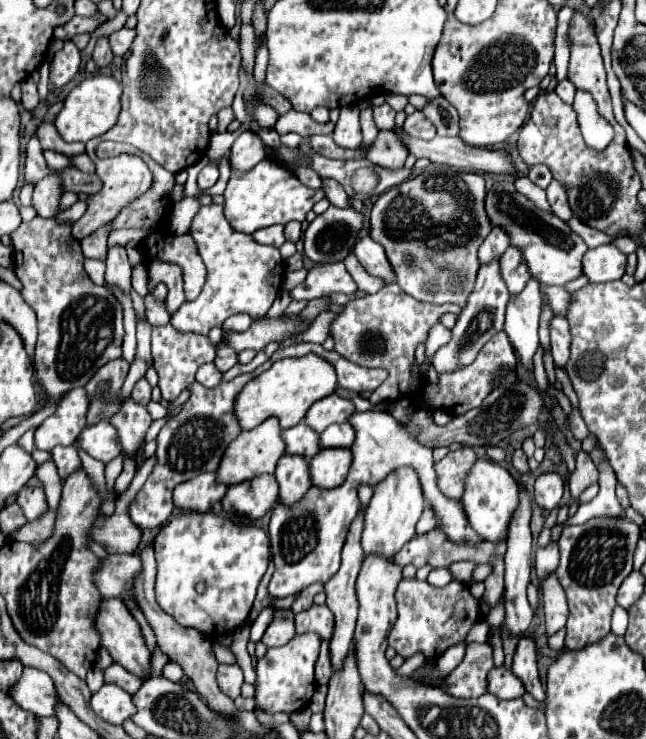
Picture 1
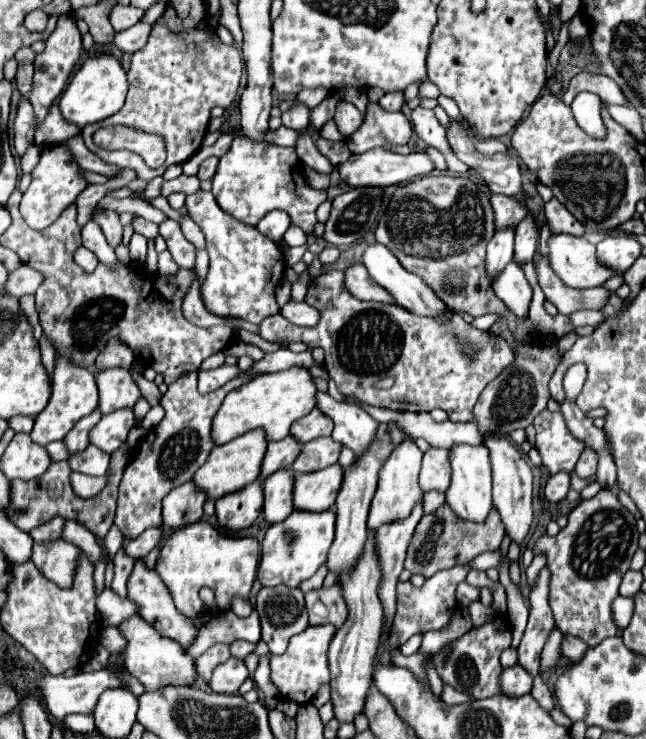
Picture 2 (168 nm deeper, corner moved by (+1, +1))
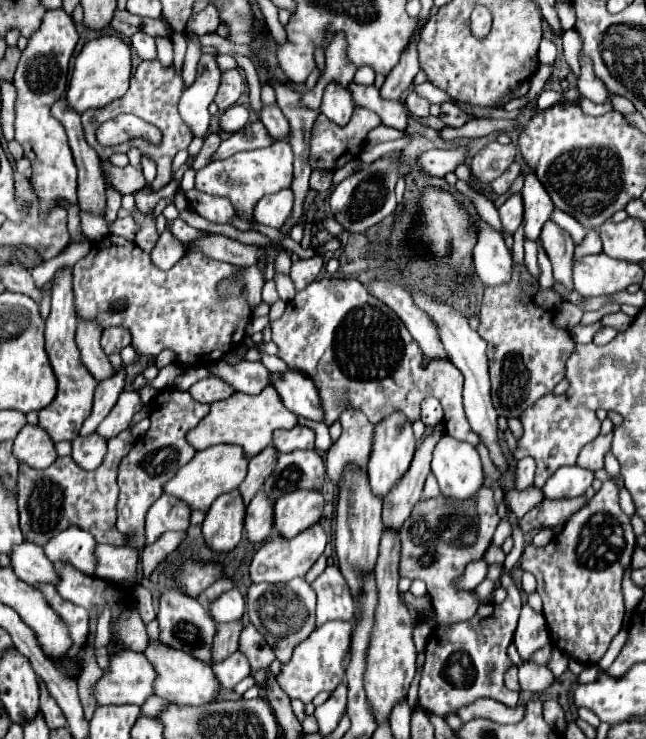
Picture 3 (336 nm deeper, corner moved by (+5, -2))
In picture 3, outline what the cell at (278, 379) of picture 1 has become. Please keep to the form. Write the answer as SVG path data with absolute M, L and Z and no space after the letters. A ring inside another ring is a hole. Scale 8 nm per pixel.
M268 385L260 395L234 393L224 401L214 401L210 405L210 413L194 429L188 431L188 443L196 451L208 449L218 443L232 443L240 445L246 457L254 457L272 443L272 433L276 429L292 429L294 425L296 425L296 415L284 407L276 389Z

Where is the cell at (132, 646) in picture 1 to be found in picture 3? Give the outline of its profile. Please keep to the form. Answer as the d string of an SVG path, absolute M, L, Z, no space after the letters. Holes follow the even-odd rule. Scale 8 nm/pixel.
M150 641L144 655L148 657L148 661L154 665L158 673L158 679L154 683L154 691L158 697L168 699L174 705L194 705L194 707L208 705L218 699L220 683L216 681L216 675L212 673L212 667L208 663L196 661L192 655L166 647L160 641Z

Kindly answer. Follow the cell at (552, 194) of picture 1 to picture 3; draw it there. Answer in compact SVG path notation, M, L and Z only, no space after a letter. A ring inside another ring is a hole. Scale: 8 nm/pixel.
M548 221L540 233L542 245L552 261L554 279L572 293L572 255L574 255L574 241L572 237L558 227L554 221Z

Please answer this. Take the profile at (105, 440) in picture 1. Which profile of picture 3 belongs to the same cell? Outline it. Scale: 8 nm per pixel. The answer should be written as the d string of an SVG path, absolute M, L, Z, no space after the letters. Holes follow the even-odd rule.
M124 389L118 397L118 403L112 407L112 411L108 413L108 417L102 421L102 425L96 429L102 437L112 439L118 433L122 433L124 429L130 427L132 417L142 409L142 399L134 389Z

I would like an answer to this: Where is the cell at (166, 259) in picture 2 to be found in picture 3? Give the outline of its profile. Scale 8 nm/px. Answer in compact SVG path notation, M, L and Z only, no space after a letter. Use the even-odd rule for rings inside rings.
M166 227L164 233L160 235L156 247L150 253L152 263L158 269L170 269L182 255L184 255L184 243L172 235L170 227Z

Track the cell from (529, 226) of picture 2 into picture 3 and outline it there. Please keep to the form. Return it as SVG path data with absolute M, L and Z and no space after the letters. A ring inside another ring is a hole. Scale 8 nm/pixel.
M530 169L526 175L526 183L522 189L522 199L524 199L524 231L526 239L536 241L542 225L550 219L554 211L554 203L548 197L544 185L536 177L536 173Z

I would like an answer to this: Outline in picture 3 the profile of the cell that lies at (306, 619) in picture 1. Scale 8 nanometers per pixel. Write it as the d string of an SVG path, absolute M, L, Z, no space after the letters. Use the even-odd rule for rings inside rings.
M338 565L326 567L326 571L312 583L312 589L318 595L318 607L316 607L318 627L332 619L344 619L344 621L354 619L356 603Z

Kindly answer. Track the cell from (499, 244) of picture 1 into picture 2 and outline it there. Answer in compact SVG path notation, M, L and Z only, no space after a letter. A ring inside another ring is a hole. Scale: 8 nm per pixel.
M492 194L490 202L492 202L492 208L494 208L496 230L500 230L500 226L516 228L518 222L524 220L524 216L526 216L526 210L514 198L508 198L508 196L502 196L502 194Z

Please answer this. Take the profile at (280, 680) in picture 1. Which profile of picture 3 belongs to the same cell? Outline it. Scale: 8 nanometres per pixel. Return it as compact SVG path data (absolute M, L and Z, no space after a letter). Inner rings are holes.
M328 621L294 649L290 663L284 663L278 675L278 683L290 699L310 703L320 691L332 693L344 681L344 657L348 657L350 651L352 629L352 623L348 621Z

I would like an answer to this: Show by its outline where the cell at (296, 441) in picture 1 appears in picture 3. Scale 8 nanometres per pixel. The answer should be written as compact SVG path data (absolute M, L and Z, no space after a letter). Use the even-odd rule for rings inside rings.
M272 445L266 447L262 453L258 453L258 455L254 455L250 459L250 463L248 463L248 475L246 475L246 479L238 487L246 505L256 495L256 491L260 491L264 479L272 473L276 461L278 461L278 451Z

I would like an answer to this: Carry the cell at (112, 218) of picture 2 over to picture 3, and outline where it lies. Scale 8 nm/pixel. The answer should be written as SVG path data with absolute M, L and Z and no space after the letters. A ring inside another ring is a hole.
M60 99L52 105L52 115L64 125L70 141L70 149L74 153L74 161L78 167L78 203L80 209L92 211L94 215L100 215L106 211L106 199L104 199L104 177L100 167L98 153L86 143L80 113L72 113L68 109L68 101Z

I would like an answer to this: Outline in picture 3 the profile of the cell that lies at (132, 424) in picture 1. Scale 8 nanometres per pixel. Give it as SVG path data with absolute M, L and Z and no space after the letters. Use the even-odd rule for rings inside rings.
M78 321L76 345L80 349L80 359L96 381L110 377L114 371L106 353L100 347L100 333L102 329L100 325L96 325L96 321Z

